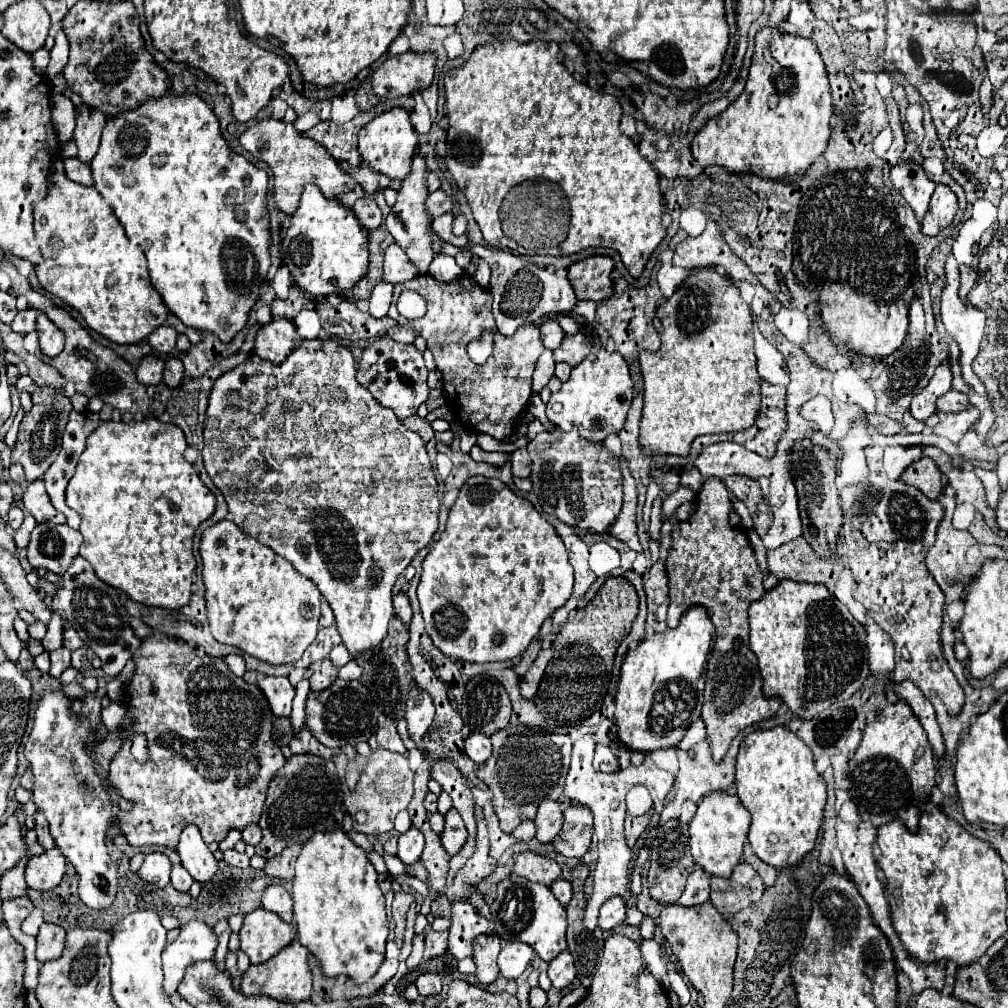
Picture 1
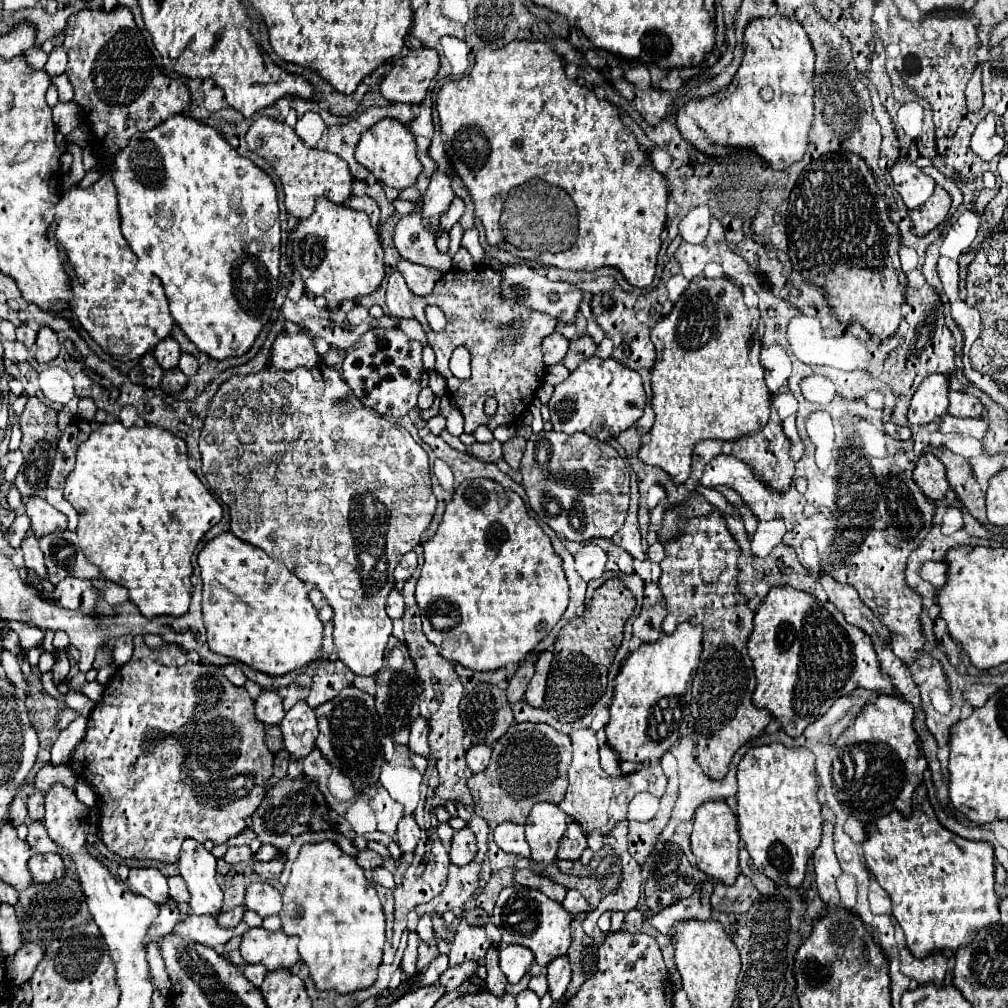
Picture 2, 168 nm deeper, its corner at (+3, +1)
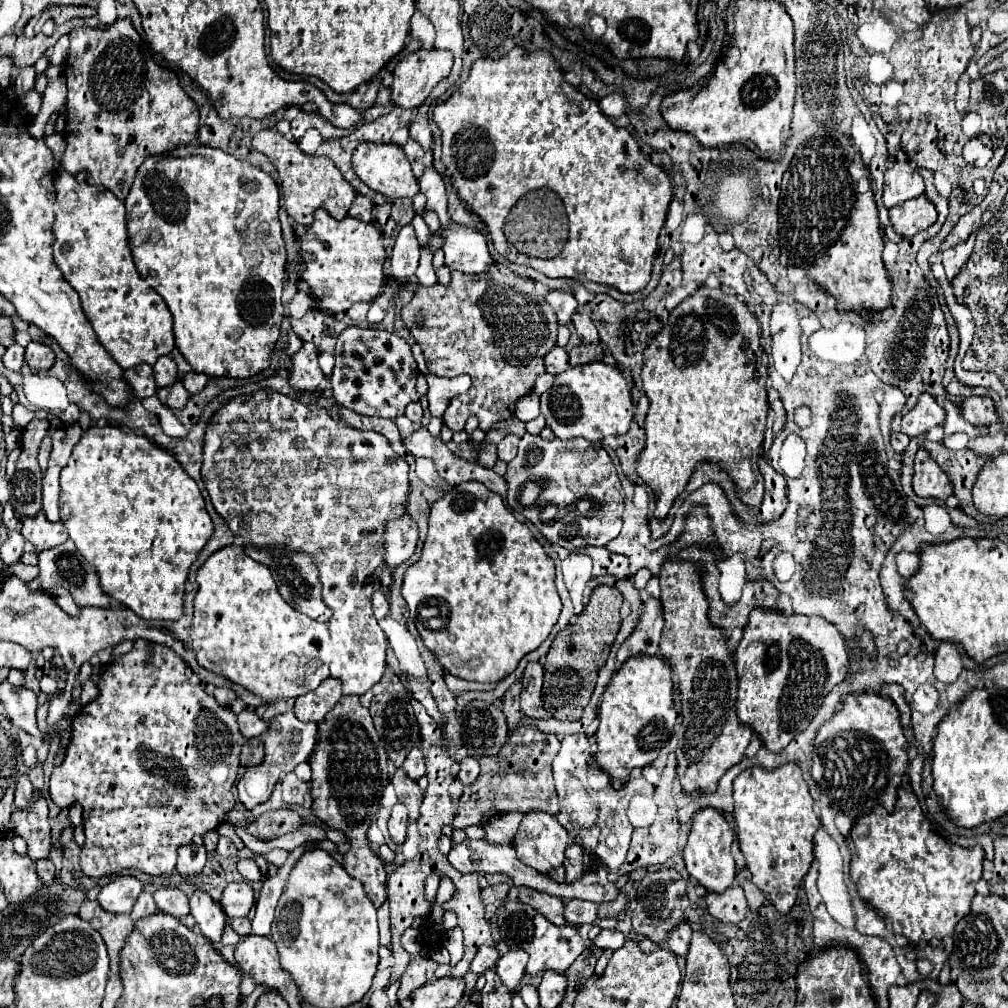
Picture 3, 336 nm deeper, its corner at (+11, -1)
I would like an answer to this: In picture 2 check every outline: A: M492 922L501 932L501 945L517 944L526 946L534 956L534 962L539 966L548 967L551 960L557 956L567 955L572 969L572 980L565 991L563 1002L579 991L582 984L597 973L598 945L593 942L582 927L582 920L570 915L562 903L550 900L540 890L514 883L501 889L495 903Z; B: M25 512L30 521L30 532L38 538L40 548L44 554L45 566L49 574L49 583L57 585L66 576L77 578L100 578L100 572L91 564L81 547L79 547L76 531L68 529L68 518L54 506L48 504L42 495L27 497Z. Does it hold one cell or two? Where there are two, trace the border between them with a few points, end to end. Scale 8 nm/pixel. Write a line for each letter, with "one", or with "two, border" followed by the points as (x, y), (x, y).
A: two, border (573, 917), (569, 922), (571, 941), (565, 952), (566, 954)
B: two, border (67, 529), (46, 532), (38, 538)

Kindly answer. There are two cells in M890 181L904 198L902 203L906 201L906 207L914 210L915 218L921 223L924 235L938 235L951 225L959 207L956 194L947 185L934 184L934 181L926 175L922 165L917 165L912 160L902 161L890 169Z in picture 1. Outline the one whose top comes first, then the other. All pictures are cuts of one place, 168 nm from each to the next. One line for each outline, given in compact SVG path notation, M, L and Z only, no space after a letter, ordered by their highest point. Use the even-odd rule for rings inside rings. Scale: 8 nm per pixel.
M912 160L902 161L890 169L890 181L906 201L906 207L912 208L918 222L924 218L929 209L930 198L936 184L926 175L922 165Z
M937 184L930 198L929 209L921 220L922 233L926 236L938 235L946 229L958 211L956 194L944 184Z

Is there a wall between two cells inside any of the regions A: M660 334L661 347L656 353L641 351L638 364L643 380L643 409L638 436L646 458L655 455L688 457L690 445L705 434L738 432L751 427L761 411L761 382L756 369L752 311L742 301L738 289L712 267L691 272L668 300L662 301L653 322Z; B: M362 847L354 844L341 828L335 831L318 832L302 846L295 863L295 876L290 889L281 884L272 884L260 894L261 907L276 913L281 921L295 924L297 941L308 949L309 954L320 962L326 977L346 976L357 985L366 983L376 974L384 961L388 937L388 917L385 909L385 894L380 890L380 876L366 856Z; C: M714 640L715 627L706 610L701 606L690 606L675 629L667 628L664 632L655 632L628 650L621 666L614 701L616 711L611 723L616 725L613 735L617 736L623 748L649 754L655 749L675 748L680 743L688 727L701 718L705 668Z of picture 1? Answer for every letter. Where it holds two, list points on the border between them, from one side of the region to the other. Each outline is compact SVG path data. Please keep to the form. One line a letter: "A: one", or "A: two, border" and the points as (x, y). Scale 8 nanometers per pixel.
A: one
B: two, border (290, 889), (292, 920), (294, 922)
C: one

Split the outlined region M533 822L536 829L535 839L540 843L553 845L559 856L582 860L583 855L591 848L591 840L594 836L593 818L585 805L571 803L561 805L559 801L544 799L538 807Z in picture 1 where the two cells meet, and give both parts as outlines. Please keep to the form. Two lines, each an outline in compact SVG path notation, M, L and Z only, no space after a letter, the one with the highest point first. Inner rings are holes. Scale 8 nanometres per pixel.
M544 799L538 807L536 818L533 819L536 829L535 839L540 843L552 844L564 824L564 805L559 801Z
M566 803L563 808L564 824L551 845L559 856L578 858L591 848L593 834L592 813L581 804Z

